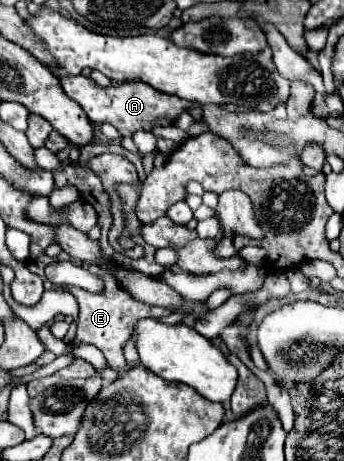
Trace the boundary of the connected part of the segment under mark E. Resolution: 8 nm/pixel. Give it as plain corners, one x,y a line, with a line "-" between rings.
77,260
75,264
91,270
93,274
97,274
103,282
105,282
105,292
103,294
91,294
83,288
75,288
75,286
55,286
51,284
45,276
43,276
43,286
45,290
51,288
51,290
67,290
71,292
77,302
79,302
79,320
77,320
77,342
89,342
93,346
97,346
103,356
107,358
107,362
113,366
113,368
125,368
127,362
125,362
125,356
123,356
123,344
129,340
129,336
133,334
135,330
135,324
141,320
141,318
149,318
149,316
165,316
171,312
171,308
161,308
161,306
149,306
149,304
143,304
139,300
135,300
129,292
125,292
117,278
113,276
111,270
105,270
103,266
97,266
97,264
89,264
89,262
83,262
83,260

